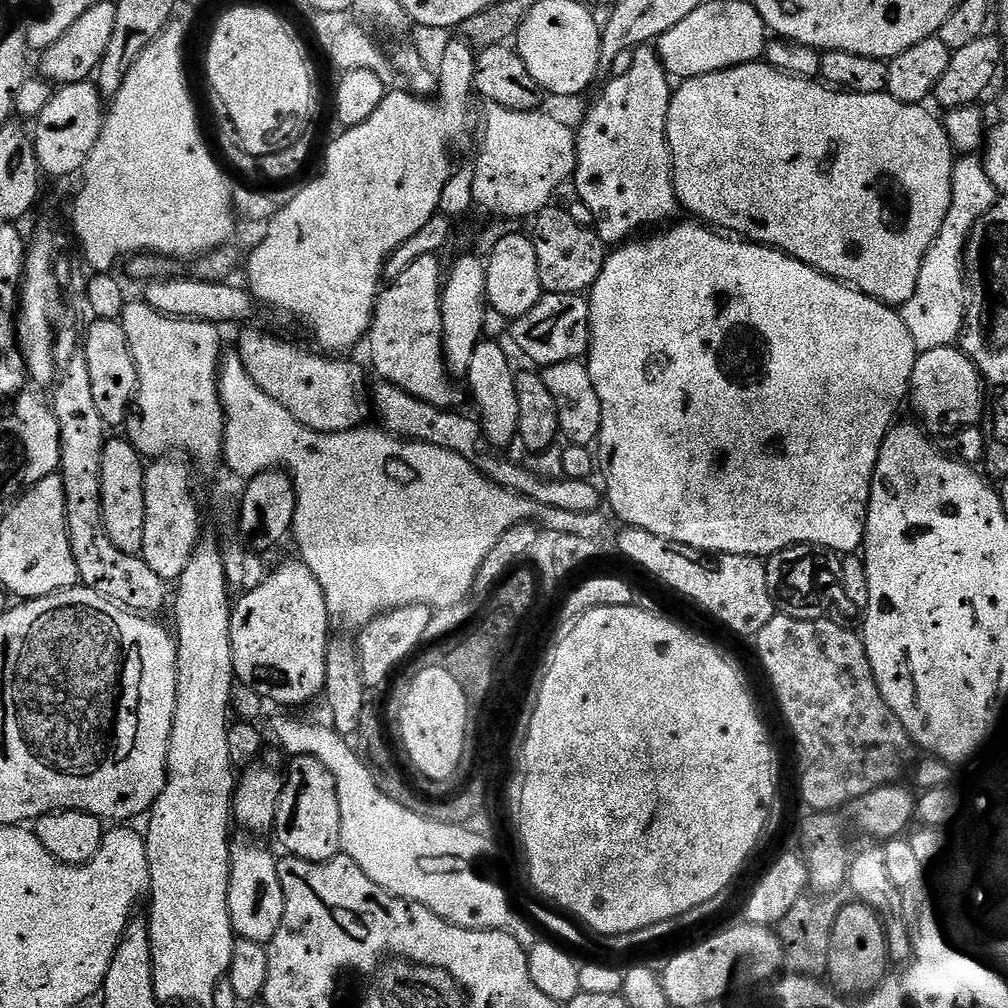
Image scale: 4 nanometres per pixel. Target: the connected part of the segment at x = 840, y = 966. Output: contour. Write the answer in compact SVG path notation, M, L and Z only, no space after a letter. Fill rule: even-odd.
M859 902L848 904L838 914L830 938L826 976L831 987L849 998L859 998L880 985L889 971L888 943L875 910Z

